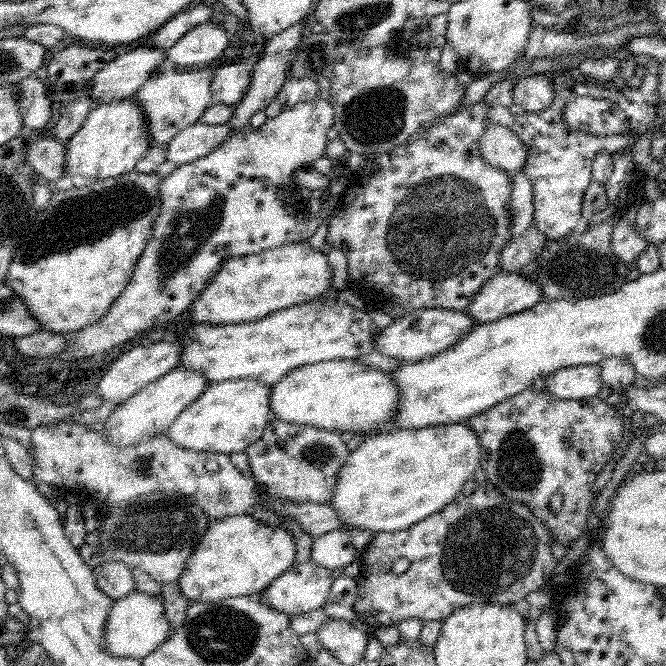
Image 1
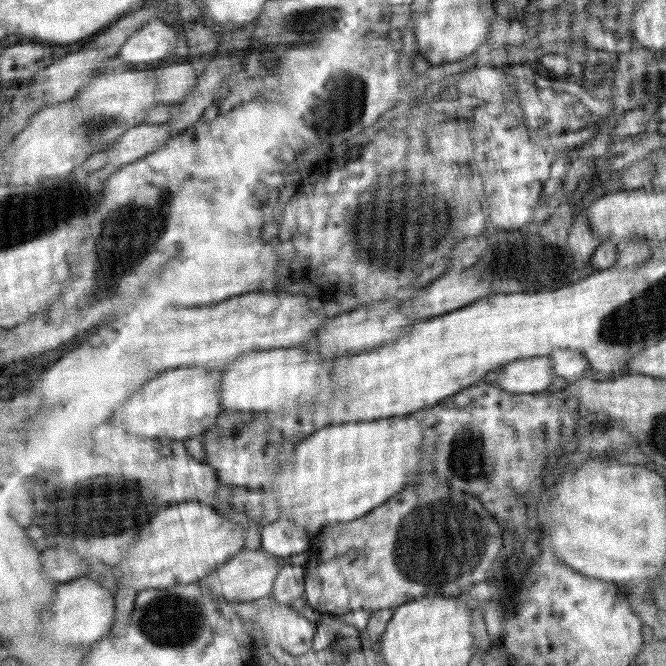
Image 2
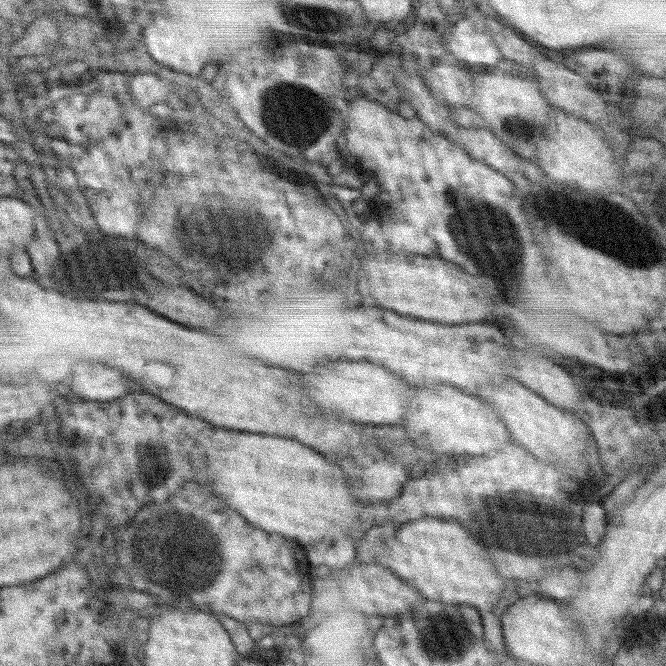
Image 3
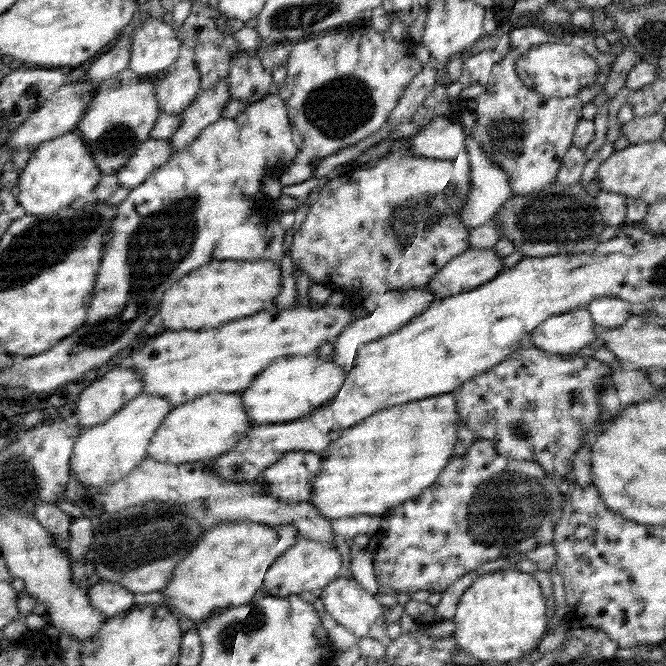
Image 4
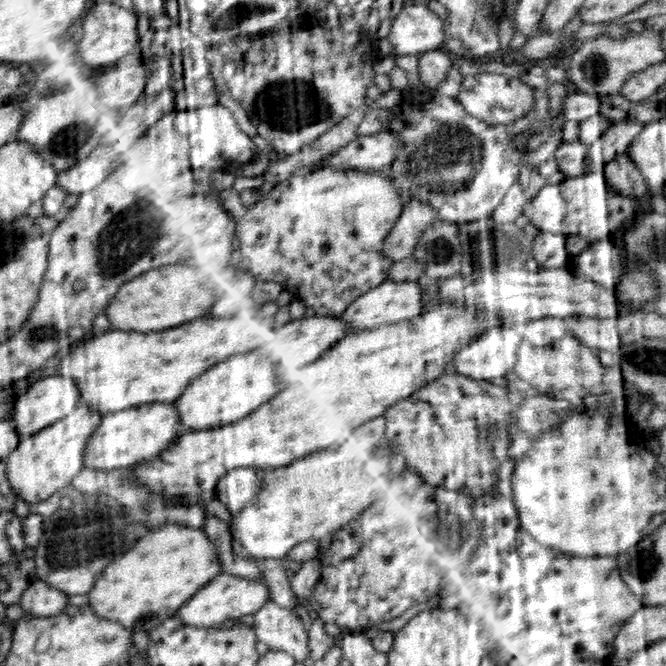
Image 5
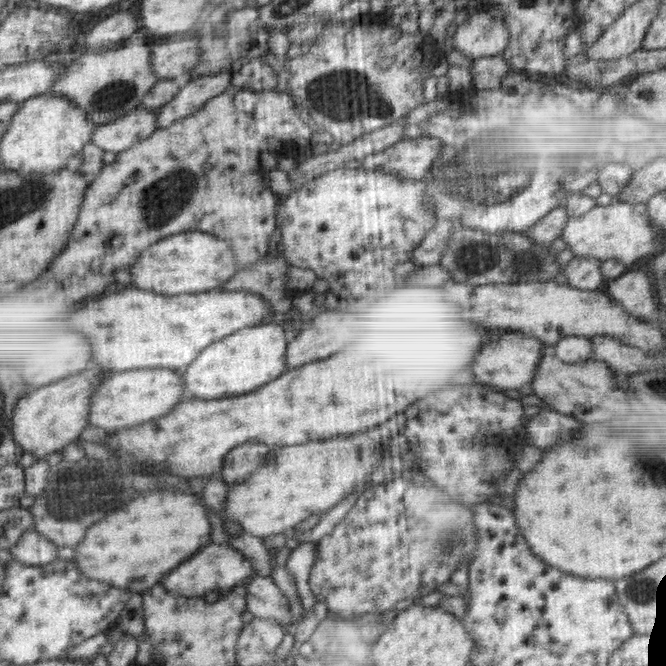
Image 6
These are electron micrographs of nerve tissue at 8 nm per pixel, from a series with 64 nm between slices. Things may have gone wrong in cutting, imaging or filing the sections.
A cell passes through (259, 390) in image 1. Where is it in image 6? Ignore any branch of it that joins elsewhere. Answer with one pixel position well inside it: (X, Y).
(127, 398)

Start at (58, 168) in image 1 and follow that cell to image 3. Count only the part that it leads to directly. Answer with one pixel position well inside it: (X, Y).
(645, 153)

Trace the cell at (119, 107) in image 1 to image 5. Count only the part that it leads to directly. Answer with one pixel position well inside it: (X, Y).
(3, 185)

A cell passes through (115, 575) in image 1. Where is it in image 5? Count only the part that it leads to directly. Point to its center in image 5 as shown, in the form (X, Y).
(39, 599)

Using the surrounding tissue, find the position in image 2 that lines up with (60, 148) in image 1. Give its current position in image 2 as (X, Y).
(11, 143)

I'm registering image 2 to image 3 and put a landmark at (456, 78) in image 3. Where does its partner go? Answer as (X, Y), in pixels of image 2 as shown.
(161, 76)

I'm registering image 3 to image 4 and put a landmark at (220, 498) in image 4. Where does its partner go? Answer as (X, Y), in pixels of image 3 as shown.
(450, 494)

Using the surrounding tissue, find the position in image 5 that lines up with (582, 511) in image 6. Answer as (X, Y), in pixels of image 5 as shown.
(570, 490)

